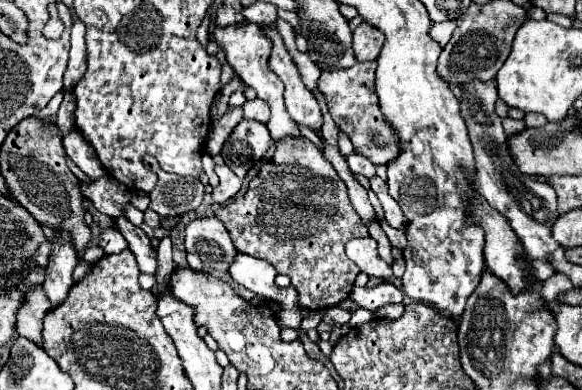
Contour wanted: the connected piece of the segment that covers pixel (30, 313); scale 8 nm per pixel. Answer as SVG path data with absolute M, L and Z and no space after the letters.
M33 286L23 296L23 306L17 312L17 334L43 346L41 330L43 330L43 318L49 310L51 310L51 302L43 286Z

